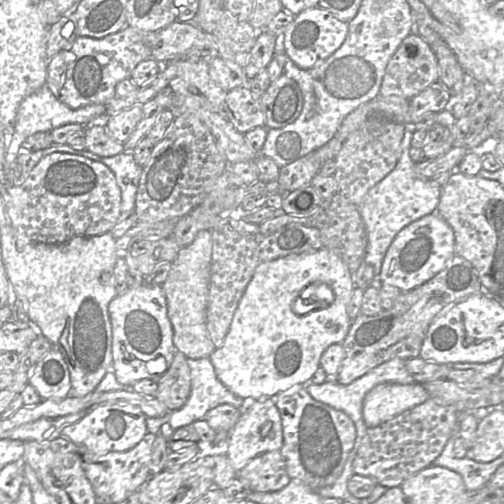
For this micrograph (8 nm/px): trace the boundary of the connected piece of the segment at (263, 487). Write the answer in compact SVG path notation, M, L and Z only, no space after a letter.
M279 451L261 453L236 471L252 492L274 492L291 480L290 472Z

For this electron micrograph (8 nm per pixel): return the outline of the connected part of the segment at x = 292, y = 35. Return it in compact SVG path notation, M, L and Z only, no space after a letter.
M316 5L294 14L292 23L283 37L284 52L302 68L313 68L333 54L343 43L348 30L348 19L334 11Z

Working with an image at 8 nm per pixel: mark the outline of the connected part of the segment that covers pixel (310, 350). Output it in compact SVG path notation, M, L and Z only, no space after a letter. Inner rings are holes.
M320 246L318 248L304 250L282 257L275 258L263 266L261 266L248 280L242 294L240 295L235 308L232 313L231 320L225 331L224 337L221 343L212 348L207 357L211 360L213 369L219 378L229 390L234 392L236 395L248 401L254 398L261 397L277 397L284 393L290 392L291 390L302 386L304 383L309 381L309 377L313 370L320 365L320 359L326 350L326 348L334 342L342 342L347 335L349 328L352 323L350 316L350 296L353 290L353 273L352 268L341 258L338 251L332 246ZM312 282L324 283L328 286L331 293L331 303L327 306L310 306L315 298L309 296L306 291L307 286Z

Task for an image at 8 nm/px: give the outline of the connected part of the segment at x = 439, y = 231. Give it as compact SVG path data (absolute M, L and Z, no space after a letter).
M437 212L424 215L407 224L394 237L387 247L379 281L408 290L437 272L454 254L454 237L447 222Z

